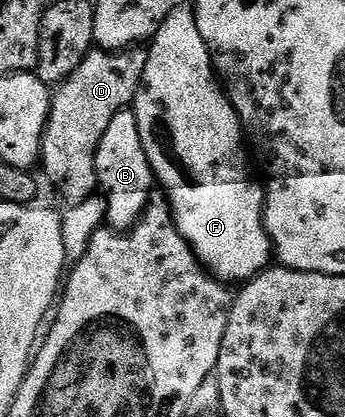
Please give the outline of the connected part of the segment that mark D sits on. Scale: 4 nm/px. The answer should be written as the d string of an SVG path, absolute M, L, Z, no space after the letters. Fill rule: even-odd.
M99 47L82 59L82 63L52 93L52 110L48 113L48 122L44 128L44 142L40 148L42 170L48 181L68 200L77 205L90 199L98 189L96 180L96 152L102 135L106 135L106 127L110 127L110 119L118 115L118 111L129 108L136 100L136 92L140 90L142 75L146 71L147 48L133 47L123 51L105 51Z

